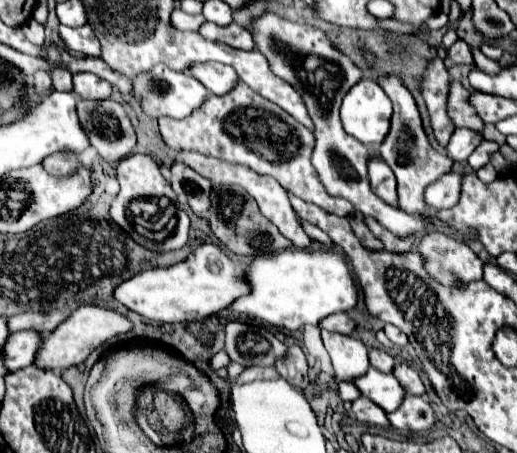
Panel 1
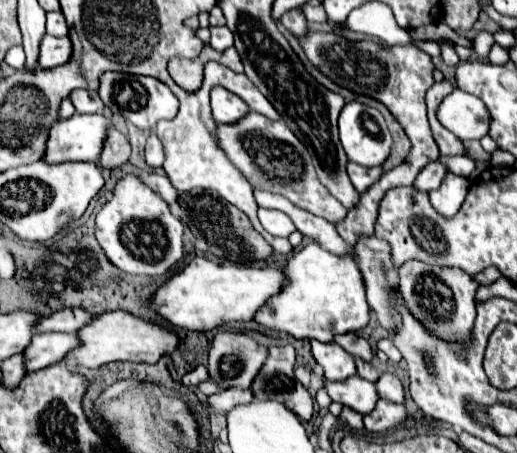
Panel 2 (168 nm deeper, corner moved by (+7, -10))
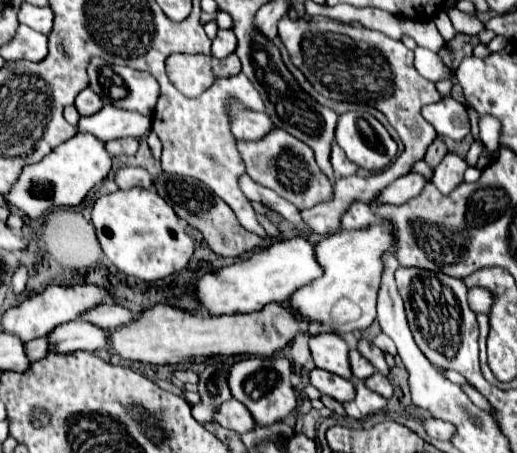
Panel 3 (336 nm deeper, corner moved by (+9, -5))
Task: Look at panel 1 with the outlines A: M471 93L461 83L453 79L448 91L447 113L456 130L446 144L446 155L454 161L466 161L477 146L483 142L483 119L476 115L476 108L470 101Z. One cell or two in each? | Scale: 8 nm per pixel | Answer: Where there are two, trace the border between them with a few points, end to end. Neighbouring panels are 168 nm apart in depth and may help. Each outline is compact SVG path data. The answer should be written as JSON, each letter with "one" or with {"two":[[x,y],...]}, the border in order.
{"A":{"two":[[456,128],[468,127],[480,134]]}}

